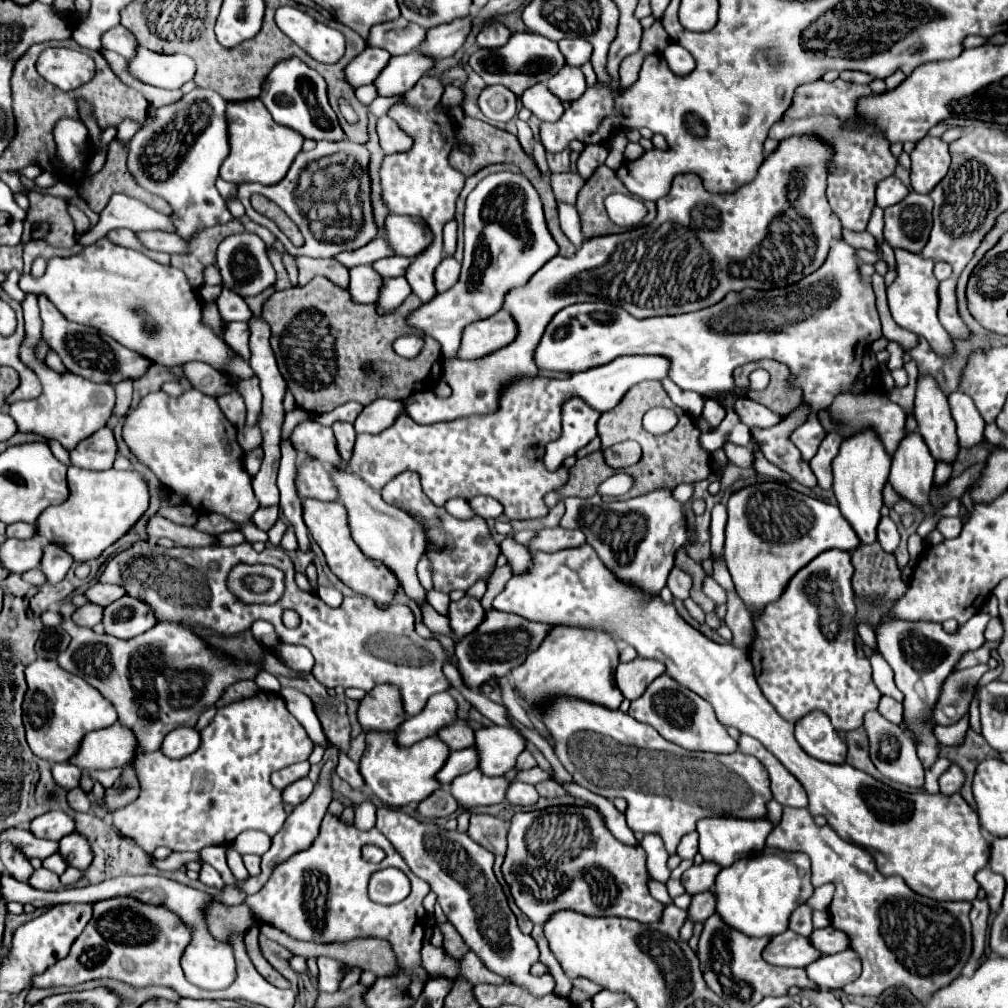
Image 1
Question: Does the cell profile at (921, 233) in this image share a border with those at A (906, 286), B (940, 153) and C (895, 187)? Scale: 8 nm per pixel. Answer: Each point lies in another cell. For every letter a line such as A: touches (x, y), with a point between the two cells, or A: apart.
A: touches (907, 250)
B: touches (920, 192)
C: touches (897, 202)

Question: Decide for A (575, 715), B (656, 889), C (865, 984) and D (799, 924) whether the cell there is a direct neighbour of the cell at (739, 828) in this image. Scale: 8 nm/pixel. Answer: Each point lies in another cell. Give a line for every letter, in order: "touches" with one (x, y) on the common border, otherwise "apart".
A: touches (727, 816)
B: apart
C: touches (767, 836)
D: apart

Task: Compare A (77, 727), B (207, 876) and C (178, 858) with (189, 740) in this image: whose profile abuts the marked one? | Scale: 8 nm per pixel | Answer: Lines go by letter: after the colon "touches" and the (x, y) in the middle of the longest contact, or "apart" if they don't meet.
A: apart
B: apart
C: apart

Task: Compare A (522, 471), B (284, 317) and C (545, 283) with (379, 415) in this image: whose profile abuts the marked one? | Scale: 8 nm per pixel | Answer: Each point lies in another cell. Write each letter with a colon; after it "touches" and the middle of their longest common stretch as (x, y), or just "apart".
A: touches (384, 429)
B: touches (382, 397)
C: touches (402, 405)

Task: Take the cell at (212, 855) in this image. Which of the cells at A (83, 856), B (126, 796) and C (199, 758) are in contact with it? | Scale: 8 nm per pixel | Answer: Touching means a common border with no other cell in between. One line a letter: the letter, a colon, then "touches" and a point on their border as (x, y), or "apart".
A: apart
B: apart
C: touches (210, 845)

